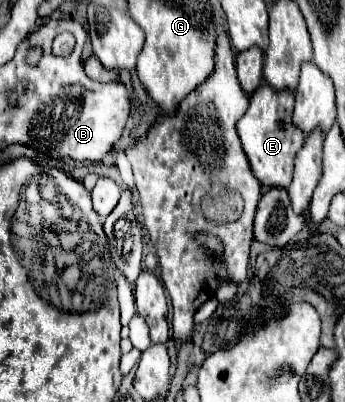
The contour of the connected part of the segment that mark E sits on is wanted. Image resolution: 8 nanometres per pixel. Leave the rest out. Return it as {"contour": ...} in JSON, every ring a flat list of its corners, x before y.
{"contour":[[261,84,249,100,249,110,243,114,243,118,237,120,241,148,249,160,253,176,257,176,257,180,265,188,287,188,293,178,295,156,305,140,303,134,291,122,293,104,295,96,291,92,275,92,271,86]]}

